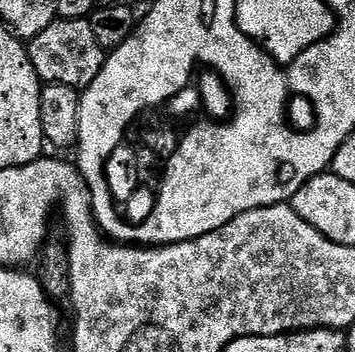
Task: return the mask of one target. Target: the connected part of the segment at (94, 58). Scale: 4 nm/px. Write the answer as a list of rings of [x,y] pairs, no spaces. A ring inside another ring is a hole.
[[[56,18],[42,33],[29,40],[28,50],[32,65],[43,84],[59,83],[79,89],[85,89],[92,81],[96,81],[107,57],[100,41],[96,41],[92,34],[89,19]]]

